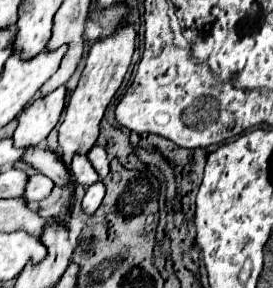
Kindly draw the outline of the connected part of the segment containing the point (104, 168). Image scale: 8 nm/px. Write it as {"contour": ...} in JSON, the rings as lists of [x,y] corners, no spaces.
{"contour":[[[92,147],[90,153],[88,153],[88,159],[92,163],[92,167],[96,169],[96,173],[100,175],[100,179],[104,179],[110,171],[110,159],[108,159],[108,153],[104,147]]]}

